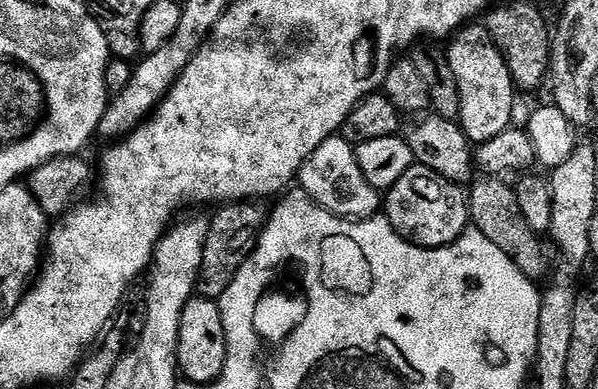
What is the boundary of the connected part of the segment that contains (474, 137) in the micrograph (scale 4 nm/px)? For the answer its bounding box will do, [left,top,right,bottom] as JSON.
[445,22,517,146]

